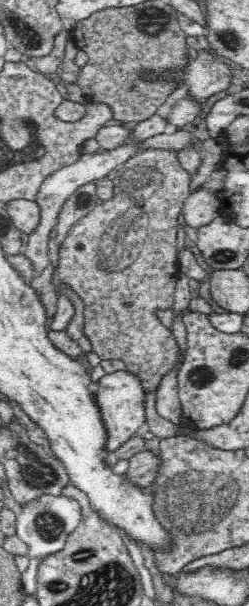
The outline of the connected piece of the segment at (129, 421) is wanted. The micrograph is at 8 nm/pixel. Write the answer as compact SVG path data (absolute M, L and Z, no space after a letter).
M120 369L112 374L105 374L95 383L98 406L101 407L102 418L106 420L110 438L106 443L106 451L115 451L128 439L133 438L139 427L146 423L146 388L137 372Z

